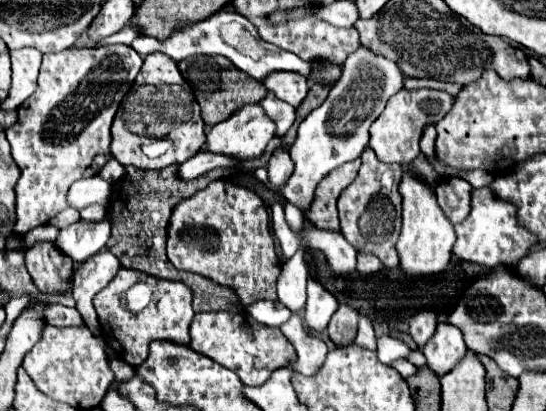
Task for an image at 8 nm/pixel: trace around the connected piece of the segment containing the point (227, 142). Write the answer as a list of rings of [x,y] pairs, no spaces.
[[[245,105],[245,109],[239,109],[233,117],[229,117],[223,123],[217,123],[209,133],[207,133],[207,143],[203,149],[211,153],[221,153],[225,157],[233,157],[239,161],[245,159],[257,159],[263,155],[267,143],[275,135],[275,125],[273,121],[265,115],[261,105]]]

